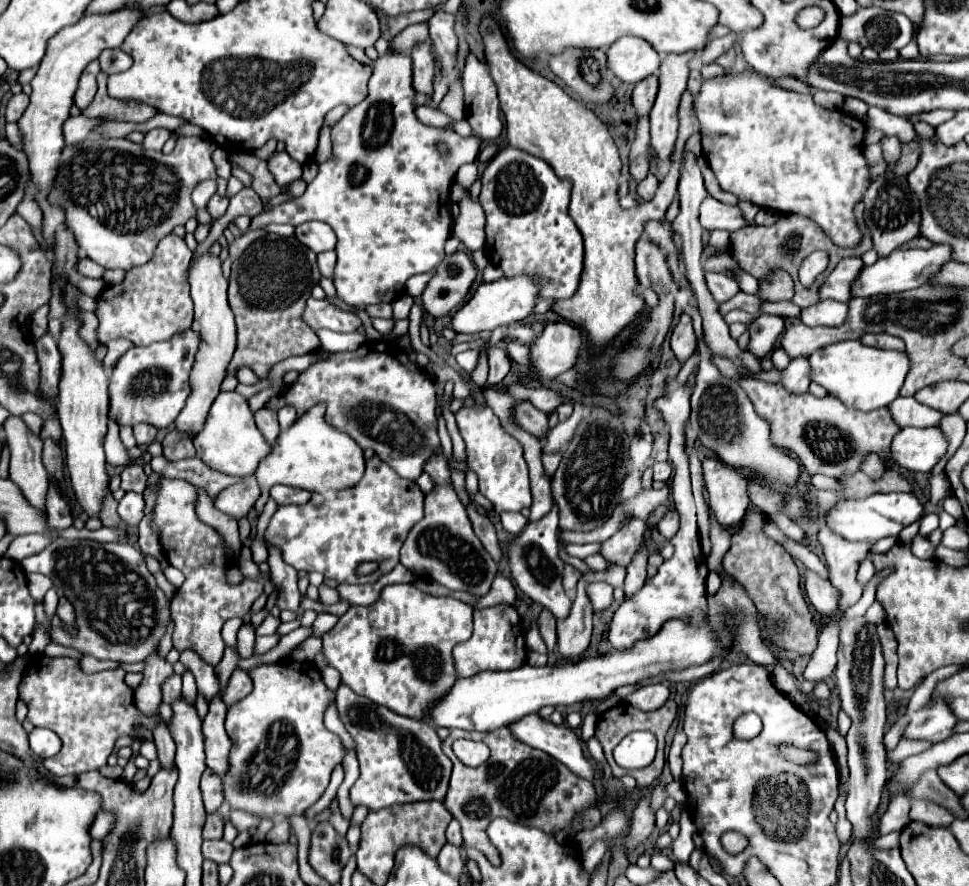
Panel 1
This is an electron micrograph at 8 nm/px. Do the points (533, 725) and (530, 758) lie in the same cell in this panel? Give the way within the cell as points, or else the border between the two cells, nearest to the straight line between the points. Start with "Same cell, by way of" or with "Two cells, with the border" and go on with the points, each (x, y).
Two cells, with the border (508, 727), (511, 735), (517, 741), (547, 753), (548, 756), (566, 765), (576, 776), (592, 781)

